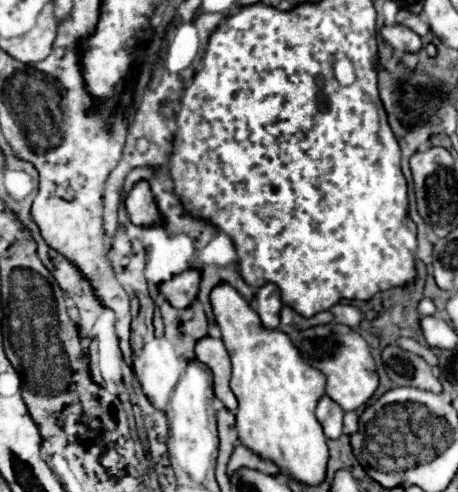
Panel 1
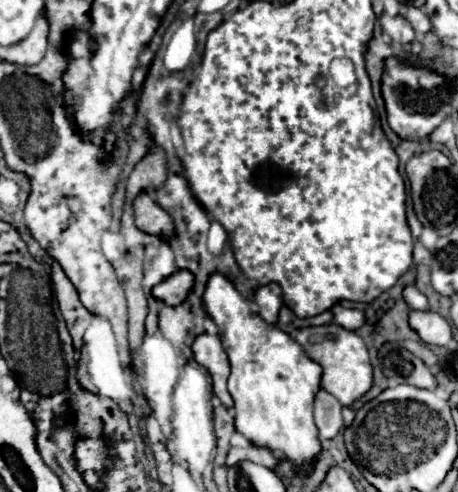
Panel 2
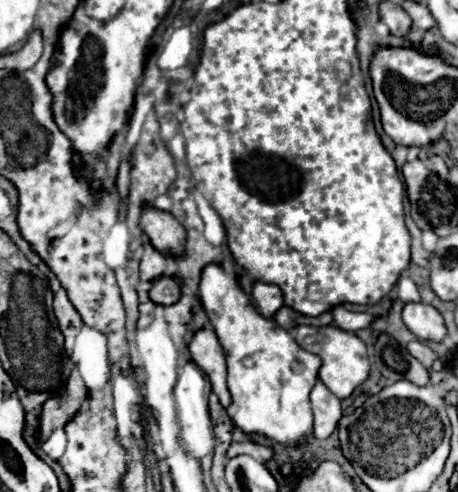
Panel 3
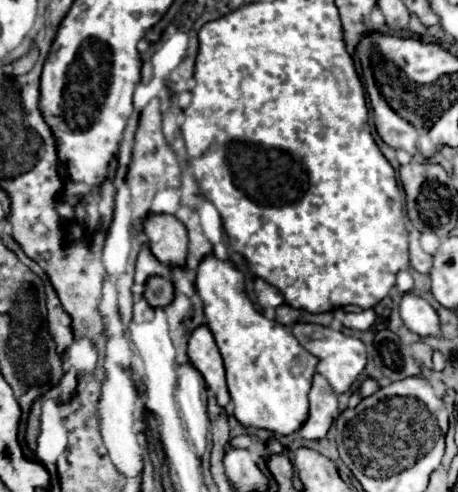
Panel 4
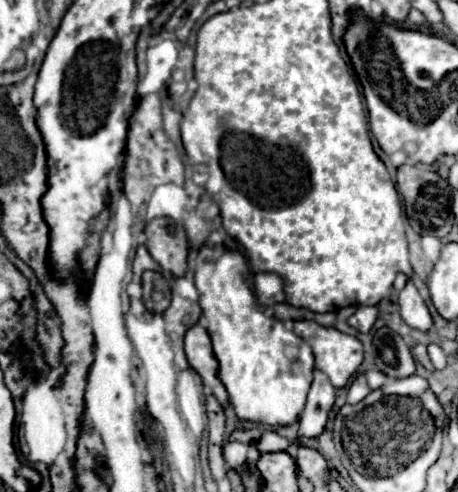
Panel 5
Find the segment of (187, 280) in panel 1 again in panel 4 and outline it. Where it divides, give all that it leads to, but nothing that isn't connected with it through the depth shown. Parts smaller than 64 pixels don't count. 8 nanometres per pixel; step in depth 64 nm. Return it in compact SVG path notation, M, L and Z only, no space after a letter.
M150 276L146 280L144 298L152 308L166 308L174 300L174 286L162 276Z

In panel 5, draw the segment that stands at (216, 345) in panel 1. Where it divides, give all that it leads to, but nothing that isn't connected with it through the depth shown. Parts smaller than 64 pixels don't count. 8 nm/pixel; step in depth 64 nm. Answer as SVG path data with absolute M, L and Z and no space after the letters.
M194 324L186 336L184 336L184 350L186 358L192 370L196 370L202 378L202 382L210 388L210 392L216 396L216 400L224 406L228 402L228 392L224 384L216 378L218 372L218 362L212 354L212 342L202 324Z

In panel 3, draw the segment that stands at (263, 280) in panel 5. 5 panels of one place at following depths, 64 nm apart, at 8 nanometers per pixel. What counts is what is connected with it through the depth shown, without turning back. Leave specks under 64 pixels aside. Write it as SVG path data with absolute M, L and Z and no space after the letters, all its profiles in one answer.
M264 282L254 284L252 298L254 298L254 304L256 304L256 308L258 308L258 312L262 316L276 314L284 304L282 290L278 286L274 286L274 284L264 284Z

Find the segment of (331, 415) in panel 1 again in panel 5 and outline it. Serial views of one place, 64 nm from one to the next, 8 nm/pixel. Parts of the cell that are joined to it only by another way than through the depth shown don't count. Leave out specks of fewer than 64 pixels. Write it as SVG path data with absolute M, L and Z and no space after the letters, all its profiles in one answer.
M314 370L314 380L308 392L308 400L306 400L306 408L300 414L300 436L318 436L324 432L324 426L328 422L328 414L332 410L334 404L334 394L336 390L332 388L328 376L324 376L324 372Z

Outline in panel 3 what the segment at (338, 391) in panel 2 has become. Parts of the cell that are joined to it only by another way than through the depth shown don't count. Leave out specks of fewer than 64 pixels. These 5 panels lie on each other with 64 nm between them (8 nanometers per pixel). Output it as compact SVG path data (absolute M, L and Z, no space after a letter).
M296 326L290 330L294 340L308 352L316 354L322 358L322 366L320 366L320 380L342 400L348 398L356 386L360 386L366 378L368 378L368 370L370 370L370 362L368 362L368 354L366 354L366 344L356 336L350 334L346 330L334 328L334 326Z

